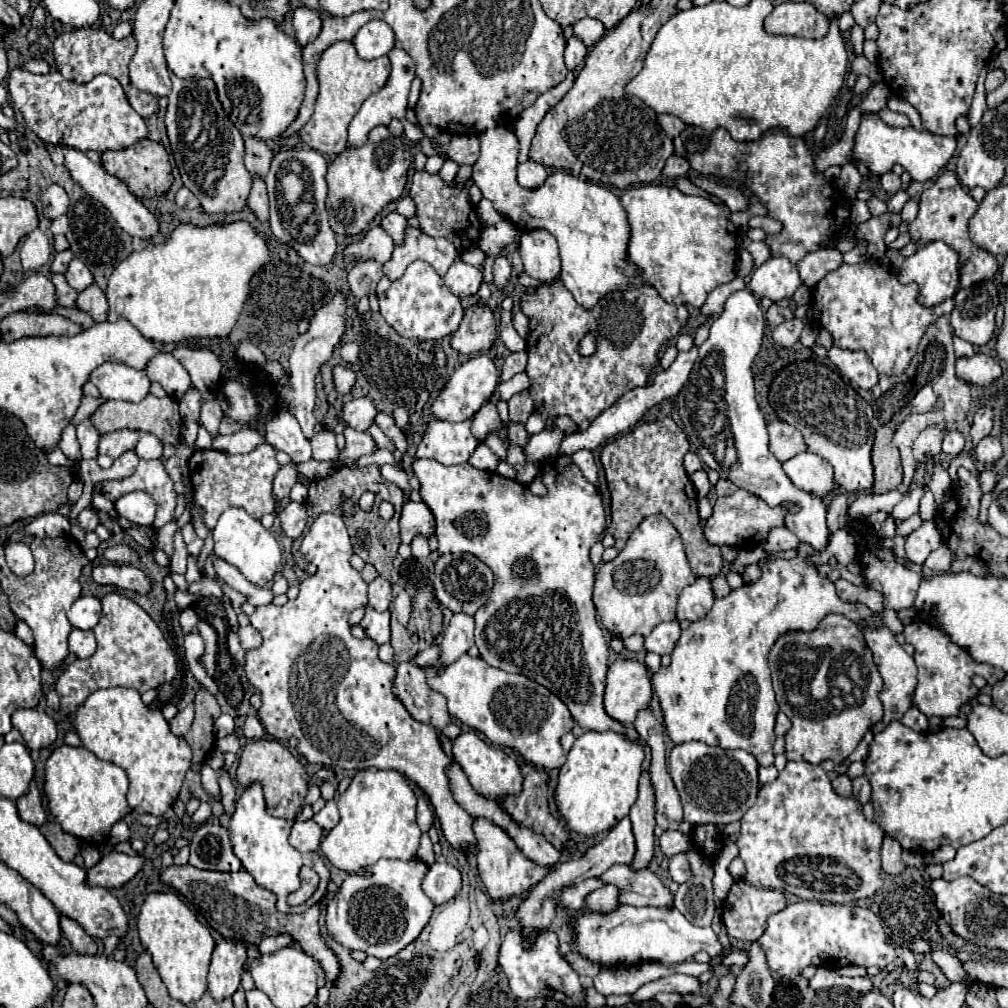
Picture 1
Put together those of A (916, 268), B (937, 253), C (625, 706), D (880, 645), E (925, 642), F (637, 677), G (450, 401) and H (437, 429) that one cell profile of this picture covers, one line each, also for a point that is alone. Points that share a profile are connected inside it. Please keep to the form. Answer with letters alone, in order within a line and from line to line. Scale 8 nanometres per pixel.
A B
C F
D
E
G
H

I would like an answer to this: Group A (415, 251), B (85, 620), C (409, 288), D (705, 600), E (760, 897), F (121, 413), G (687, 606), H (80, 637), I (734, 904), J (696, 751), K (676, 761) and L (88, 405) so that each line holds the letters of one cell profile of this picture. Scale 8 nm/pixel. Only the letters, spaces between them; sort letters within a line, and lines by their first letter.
A
B
C
D G
E I
F
H
J K
L

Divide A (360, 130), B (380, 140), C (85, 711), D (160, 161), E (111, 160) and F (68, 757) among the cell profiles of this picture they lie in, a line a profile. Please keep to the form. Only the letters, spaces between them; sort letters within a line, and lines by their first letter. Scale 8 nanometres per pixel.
A
B
C
D E
F

